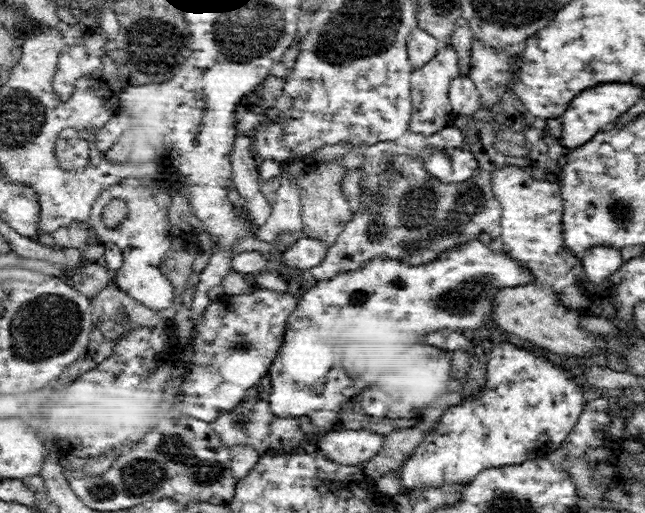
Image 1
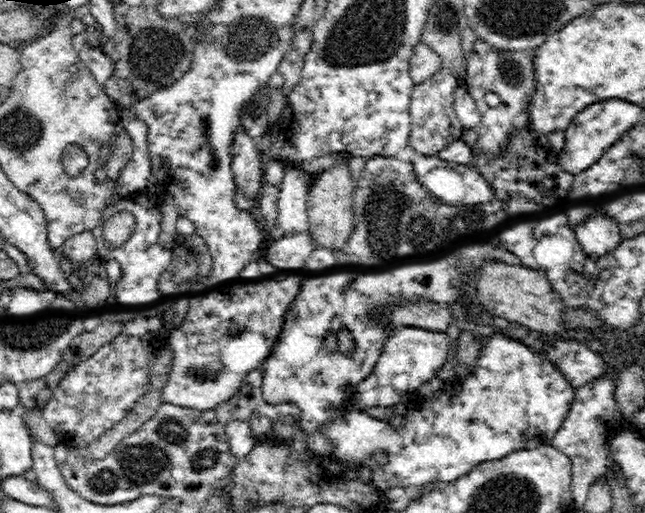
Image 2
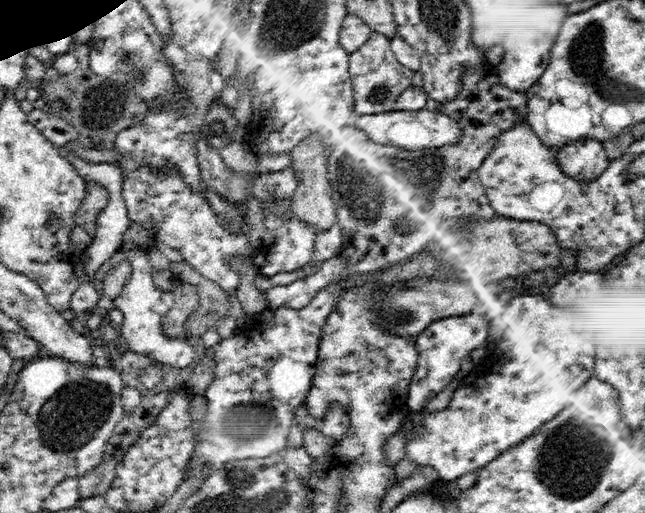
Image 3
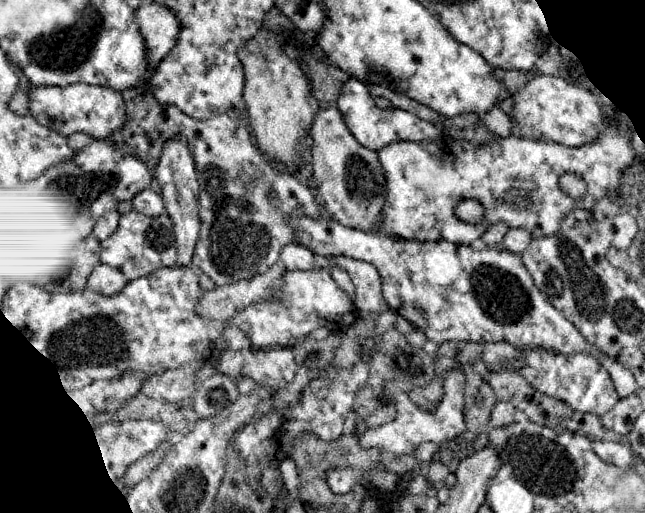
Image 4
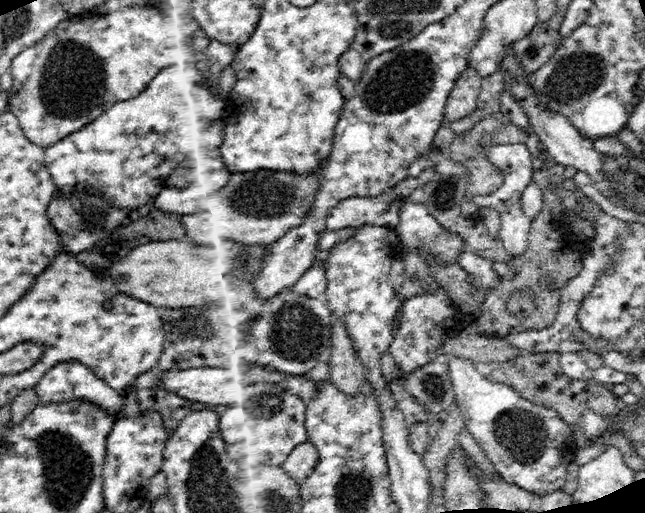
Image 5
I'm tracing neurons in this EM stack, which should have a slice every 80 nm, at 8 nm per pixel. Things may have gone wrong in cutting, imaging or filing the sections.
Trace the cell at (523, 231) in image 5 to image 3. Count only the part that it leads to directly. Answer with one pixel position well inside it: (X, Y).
(144, 306)

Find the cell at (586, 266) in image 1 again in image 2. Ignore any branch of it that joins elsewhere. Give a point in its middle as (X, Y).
(599, 235)

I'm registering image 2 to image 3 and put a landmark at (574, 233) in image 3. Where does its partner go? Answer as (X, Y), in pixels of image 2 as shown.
(569, 297)

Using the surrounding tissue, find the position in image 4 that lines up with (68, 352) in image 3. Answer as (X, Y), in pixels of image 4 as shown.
(477, 484)

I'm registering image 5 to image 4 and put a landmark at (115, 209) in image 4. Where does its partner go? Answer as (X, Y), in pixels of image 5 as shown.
(235, 455)

